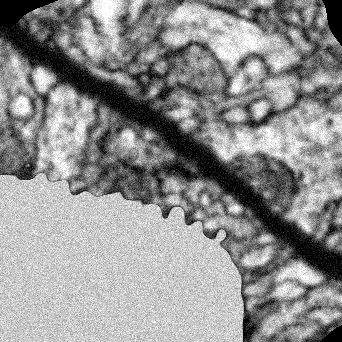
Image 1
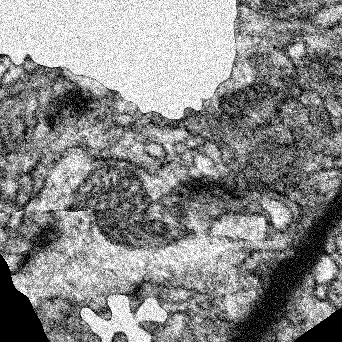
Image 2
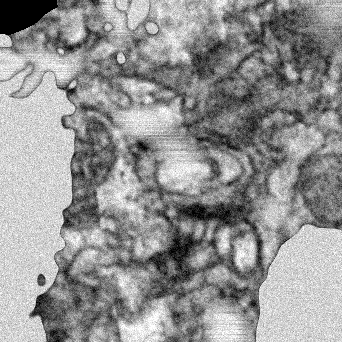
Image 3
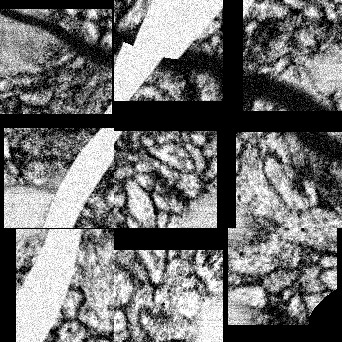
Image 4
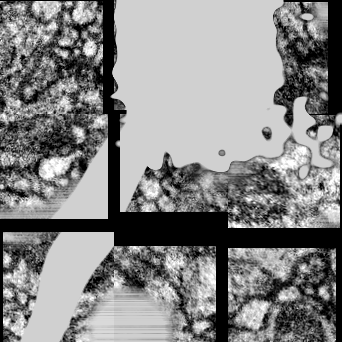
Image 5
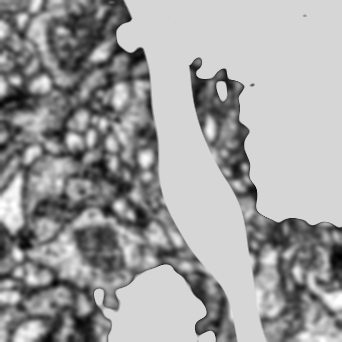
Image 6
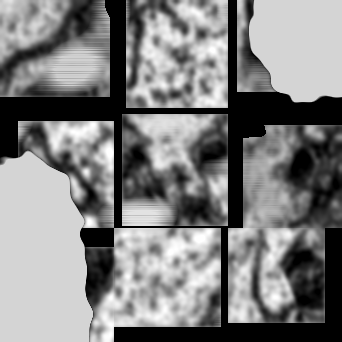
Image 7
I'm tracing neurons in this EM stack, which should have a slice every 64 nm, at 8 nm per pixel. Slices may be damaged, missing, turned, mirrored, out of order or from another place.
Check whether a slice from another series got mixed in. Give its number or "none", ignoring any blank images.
7

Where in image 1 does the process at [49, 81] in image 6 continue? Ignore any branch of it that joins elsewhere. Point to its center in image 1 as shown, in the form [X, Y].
[259, 286]

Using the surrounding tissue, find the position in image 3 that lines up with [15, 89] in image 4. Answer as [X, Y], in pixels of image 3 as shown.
[314, 128]

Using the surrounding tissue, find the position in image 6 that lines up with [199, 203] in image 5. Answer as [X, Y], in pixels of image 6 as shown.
[82, 197]

